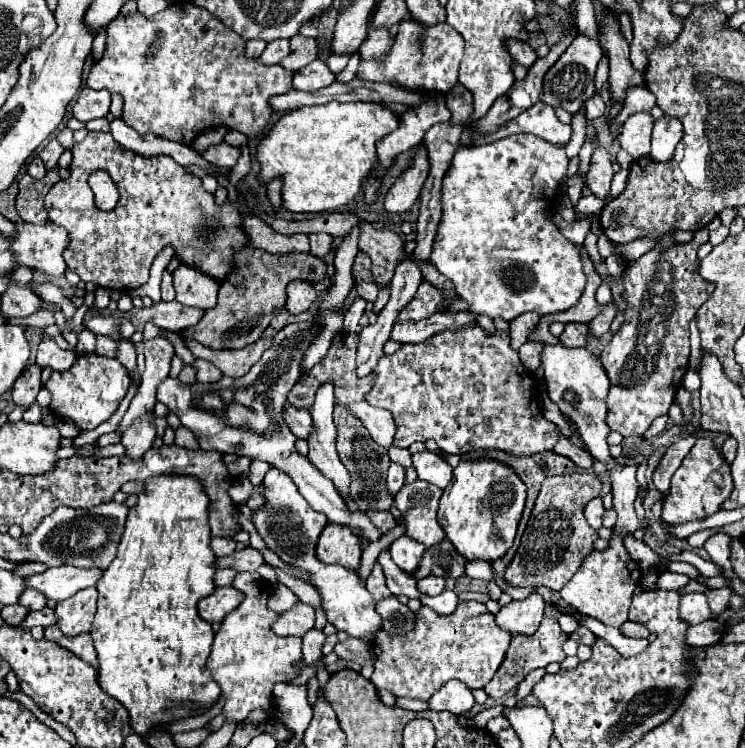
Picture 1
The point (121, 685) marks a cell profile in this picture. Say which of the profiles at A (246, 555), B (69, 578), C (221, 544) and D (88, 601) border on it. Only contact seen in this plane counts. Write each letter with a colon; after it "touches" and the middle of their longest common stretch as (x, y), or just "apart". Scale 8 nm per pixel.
A: touches (212, 563)
B: touches (100, 579)
C: touches (211, 548)
D: touches (96, 609)

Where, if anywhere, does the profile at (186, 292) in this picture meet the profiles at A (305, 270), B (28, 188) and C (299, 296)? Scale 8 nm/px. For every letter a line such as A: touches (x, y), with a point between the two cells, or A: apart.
A: touches (216, 298)
B: apart
C: apart

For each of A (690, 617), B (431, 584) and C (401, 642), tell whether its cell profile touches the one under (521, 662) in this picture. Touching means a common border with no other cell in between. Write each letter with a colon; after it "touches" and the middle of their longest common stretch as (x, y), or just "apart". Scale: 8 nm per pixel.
A: apart
B: apart
C: touches (499, 664)

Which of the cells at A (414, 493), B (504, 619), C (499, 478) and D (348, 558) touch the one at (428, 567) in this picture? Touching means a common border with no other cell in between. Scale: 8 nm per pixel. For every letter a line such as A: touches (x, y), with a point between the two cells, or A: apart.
A: touches (435, 545)
B: apart
C: touches (455, 550)
D: apart

